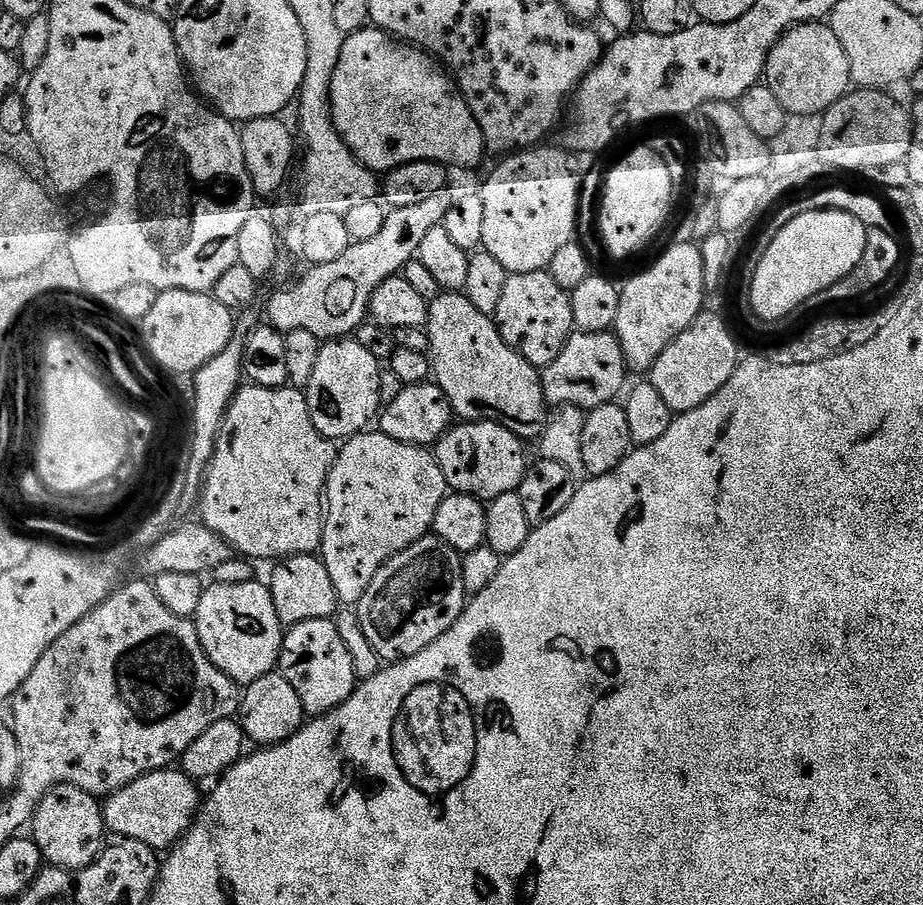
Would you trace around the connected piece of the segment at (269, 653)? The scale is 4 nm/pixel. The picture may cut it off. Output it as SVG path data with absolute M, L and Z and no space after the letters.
M256 580L241 584L209 583L194 623L210 662L237 684L253 684L277 667L285 629L278 618L278 610L274 610L274 598L267 583Z

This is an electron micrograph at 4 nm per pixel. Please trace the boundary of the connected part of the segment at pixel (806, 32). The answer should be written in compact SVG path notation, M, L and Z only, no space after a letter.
M824 22L798 24L786 32L774 46L774 50L770 50L763 79L768 88L774 90L778 102L782 102L784 109L793 116L820 116L842 97L847 96L853 87L850 58L846 58L846 50L842 42L838 42L838 34L834 34L834 30Z

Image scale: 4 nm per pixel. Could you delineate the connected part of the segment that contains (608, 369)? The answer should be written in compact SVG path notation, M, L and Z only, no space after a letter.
M573 331L566 346L562 346L562 354L558 354L558 358L554 358L554 362L550 362L542 370L544 396L552 406L569 404L583 410L591 410L613 403L619 397L616 395L625 391L624 379L627 376L630 376L630 369L624 361L622 346L615 331Z

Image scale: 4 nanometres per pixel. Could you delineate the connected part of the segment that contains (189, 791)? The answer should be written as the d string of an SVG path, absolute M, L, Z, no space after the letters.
M179 770L146 774L103 801L104 827L125 840L146 842L146 846L157 850L171 849L196 819L202 803L202 792L200 796L196 788L194 781Z

